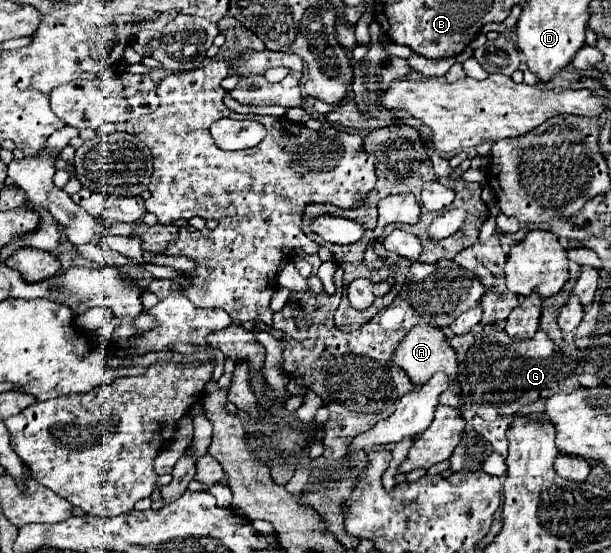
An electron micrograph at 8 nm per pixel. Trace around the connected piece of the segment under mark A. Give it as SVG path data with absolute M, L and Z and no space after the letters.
M417 325L417 327L409 329L409 333L401 341L401 345L395 349L393 359L411 377L411 381L417 387L423 385L427 379L431 379L433 373L437 373L437 371L447 373L447 377L451 379L451 387L439 397L439 403L461 409L461 387L459 387L459 381L457 381L457 367L459 367L457 355L455 355L455 349L449 345L449 341L447 341L447 337L443 335L441 329L437 329L433 325Z

